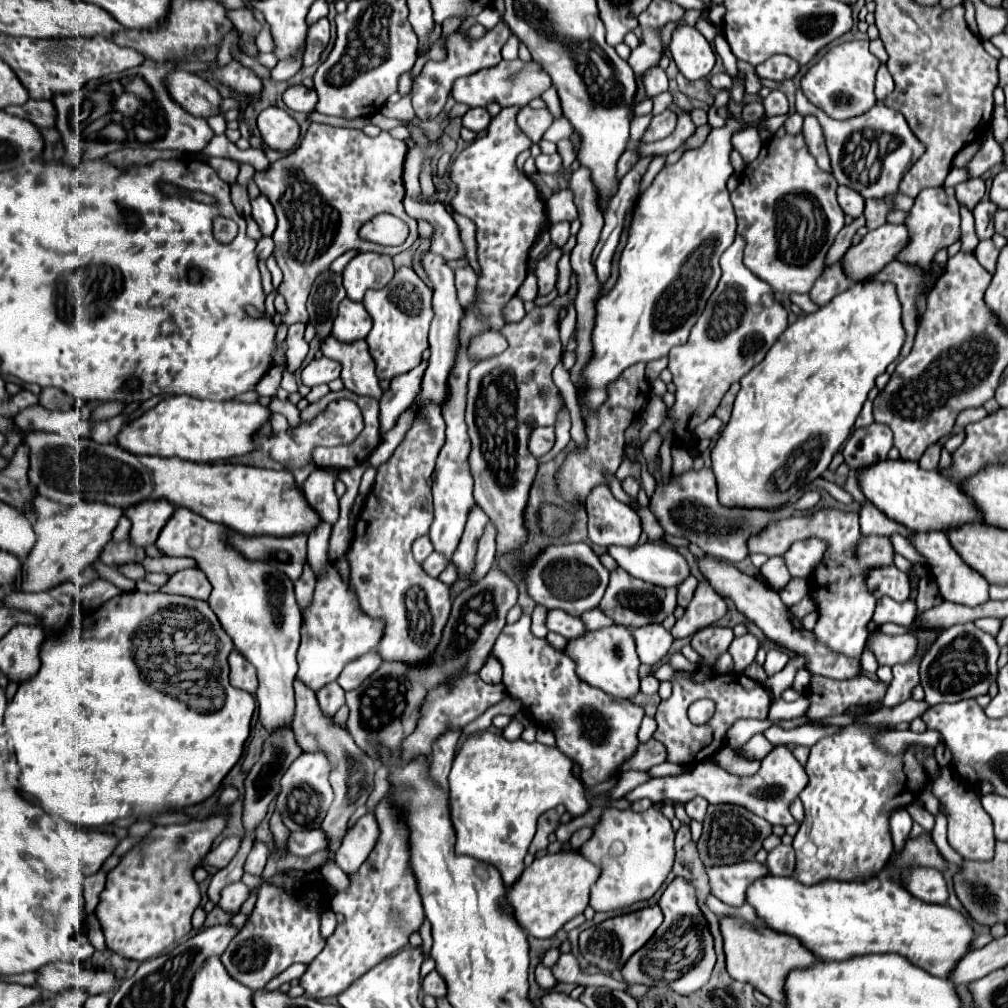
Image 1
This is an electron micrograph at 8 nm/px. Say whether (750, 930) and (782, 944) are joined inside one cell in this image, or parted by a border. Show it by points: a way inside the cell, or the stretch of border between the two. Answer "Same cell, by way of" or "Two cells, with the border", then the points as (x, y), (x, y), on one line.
Same cell, by way of (764, 943)

